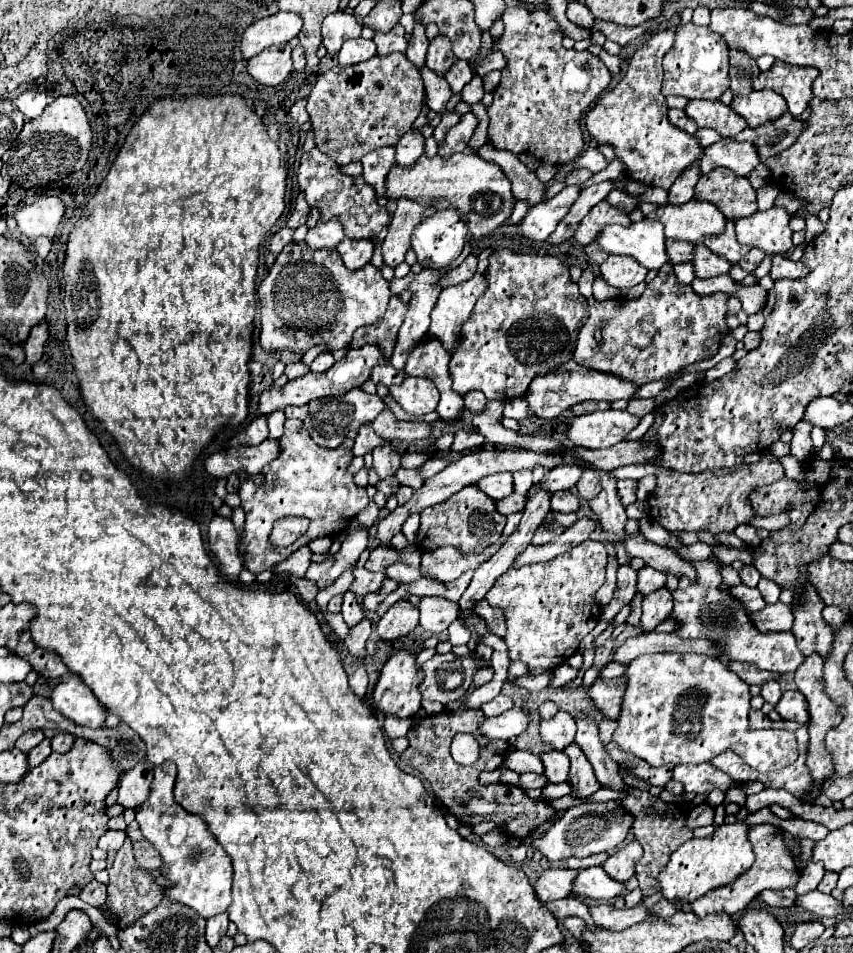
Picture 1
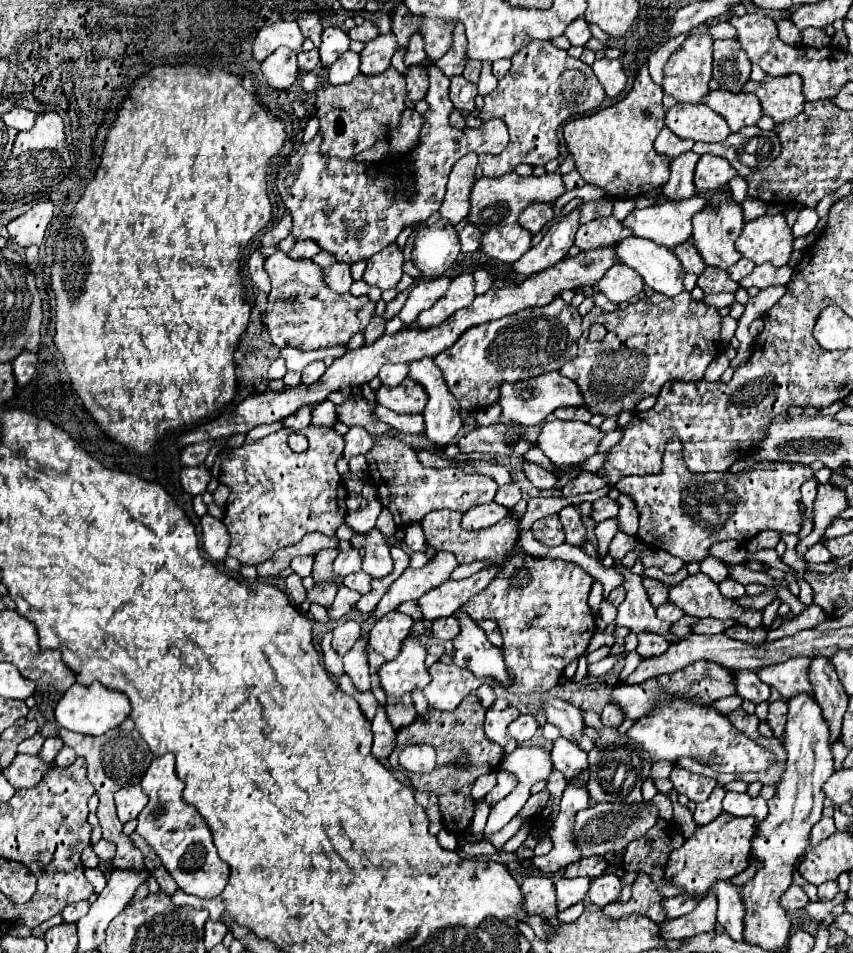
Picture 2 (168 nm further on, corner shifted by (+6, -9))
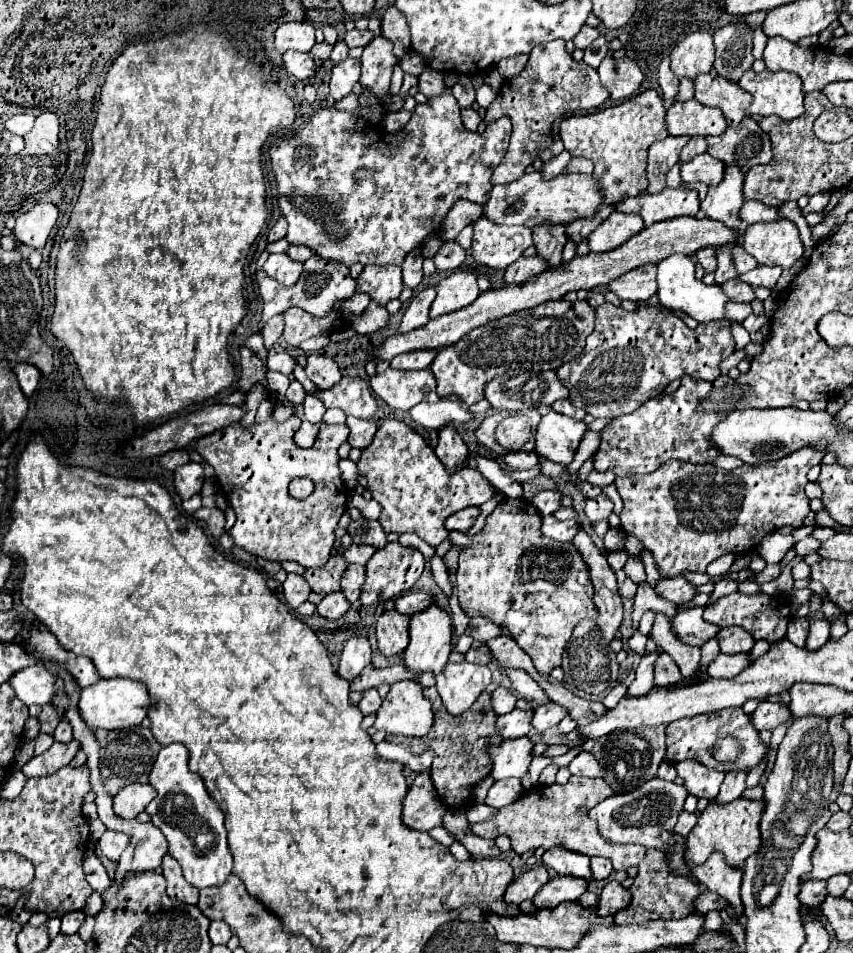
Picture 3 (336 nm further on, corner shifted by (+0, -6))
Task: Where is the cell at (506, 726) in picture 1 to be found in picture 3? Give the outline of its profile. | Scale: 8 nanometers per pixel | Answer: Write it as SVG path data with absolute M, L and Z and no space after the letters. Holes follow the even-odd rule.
M549 701L549 703L543 703L543 705L539 705L539 707L535 709L533 727L535 727L537 731L545 731L545 729L557 725L567 713L569 713L569 711L567 711L565 707L561 707L561 705L557 705L557 703L551 703L551 701Z

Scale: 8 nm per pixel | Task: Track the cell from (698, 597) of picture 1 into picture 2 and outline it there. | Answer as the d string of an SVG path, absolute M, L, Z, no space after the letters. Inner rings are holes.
M791 658L775 666L759 668L757 676L771 688L777 688L783 698L791 698L799 692L813 694L813 688L807 680L807 666L809 658Z

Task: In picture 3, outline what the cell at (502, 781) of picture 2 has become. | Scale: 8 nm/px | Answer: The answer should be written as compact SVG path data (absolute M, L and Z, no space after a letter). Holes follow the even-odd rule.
M501 779L495 781L495 785L489 789L485 797L485 805L489 807L505 807L507 803L513 803L523 793L523 787L519 779Z

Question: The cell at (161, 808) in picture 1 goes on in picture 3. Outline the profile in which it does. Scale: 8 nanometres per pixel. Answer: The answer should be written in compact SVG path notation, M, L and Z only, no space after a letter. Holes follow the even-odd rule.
M181 743L163 747L149 773L149 783L155 787L157 797L145 811L151 815L151 823L159 827L167 837L169 855L173 855L183 867L187 883L197 889L221 885L233 871L233 857L223 825L223 811L207 793L203 779L197 773L189 771L187 747Z

